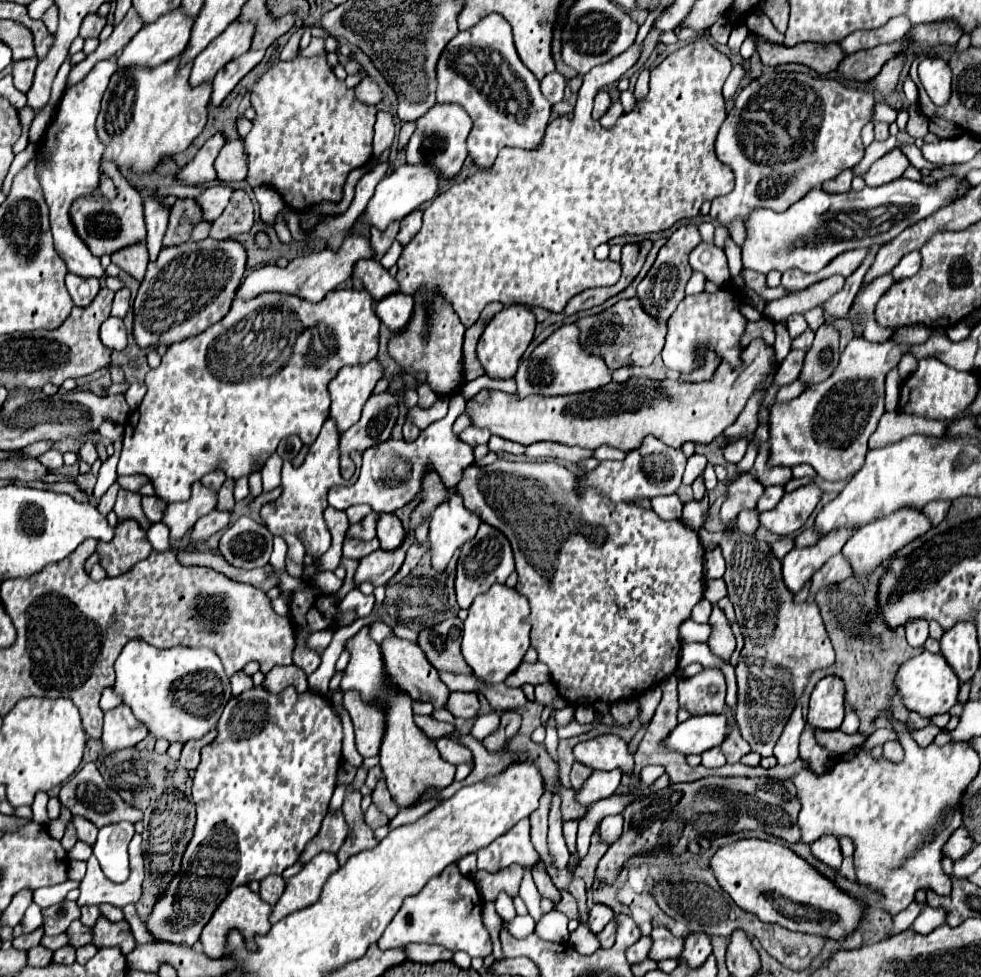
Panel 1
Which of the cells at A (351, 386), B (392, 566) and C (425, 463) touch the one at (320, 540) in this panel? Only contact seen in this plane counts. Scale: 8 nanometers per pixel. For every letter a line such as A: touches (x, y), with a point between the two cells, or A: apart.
A: touches (335, 424)
B: apart
C: touches (343, 485)

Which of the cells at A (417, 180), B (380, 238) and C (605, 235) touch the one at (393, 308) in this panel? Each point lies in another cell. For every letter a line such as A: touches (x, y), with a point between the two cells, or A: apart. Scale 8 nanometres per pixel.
A: apart
B: apart
C: touches (405, 293)

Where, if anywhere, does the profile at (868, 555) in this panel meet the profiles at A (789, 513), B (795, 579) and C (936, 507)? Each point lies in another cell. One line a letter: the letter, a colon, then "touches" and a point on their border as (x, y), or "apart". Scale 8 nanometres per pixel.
A: apart
B: touches (847, 540)
C: touches (927, 516)

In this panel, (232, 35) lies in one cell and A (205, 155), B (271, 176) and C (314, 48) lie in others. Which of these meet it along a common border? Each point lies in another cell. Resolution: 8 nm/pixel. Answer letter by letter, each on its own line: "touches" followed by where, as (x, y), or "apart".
A: apart
B: apart
C: apart

